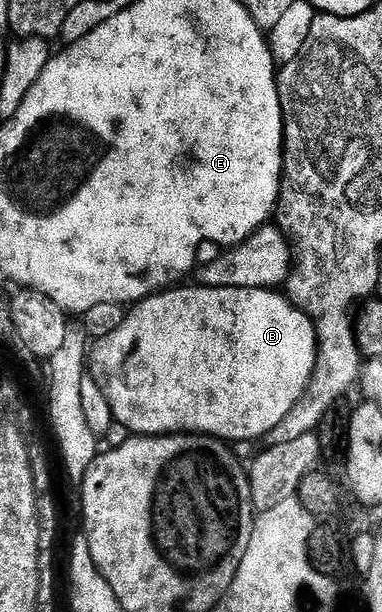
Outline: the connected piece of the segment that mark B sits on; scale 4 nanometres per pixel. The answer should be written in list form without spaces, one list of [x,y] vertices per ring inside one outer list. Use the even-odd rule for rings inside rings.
[[[189,286],[190,288],[170,288],[167,292],[155,291],[144,300],[137,301],[125,313],[122,324],[112,334],[101,337],[98,344],[93,345],[92,359],[88,368],[95,380],[104,390],[108,402],[112,406],[112,414],[118,412],[118,390],[126,390],[136,396],[146,398],[170,398],[172,402],[178,400],[182,404],[182,410],[190,410],[192,416],[196,416],[196,426],[182,426],[182,434],[205,434],[216,436],[219,440],[235,442],[234,440],[254,440],[257,436],[265,437],[270,428],[276,426],[280,418],[292,409],[293,404],[306,391],[306,385],[313,374],[314,363],[317,356],[317,334],[314,332],[313,322],[301,312],[281,291],[269,288],[233,288],[232,286],[220,286],[219,288],[205,288]]]

